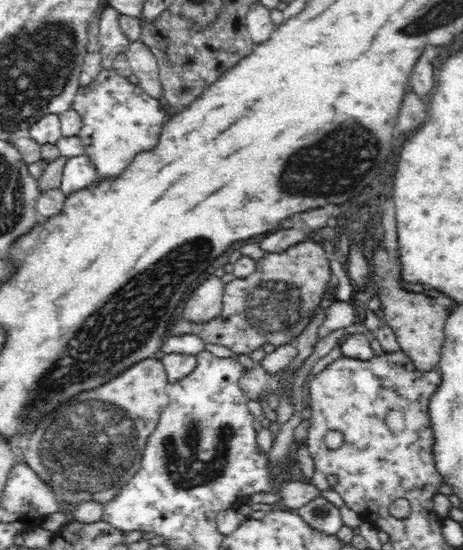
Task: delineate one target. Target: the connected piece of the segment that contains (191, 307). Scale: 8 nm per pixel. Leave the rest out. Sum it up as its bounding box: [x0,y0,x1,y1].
[182,275,225,322]

